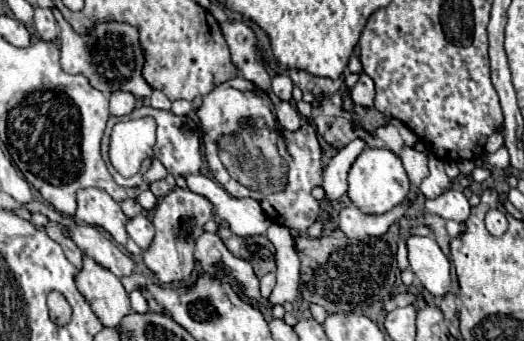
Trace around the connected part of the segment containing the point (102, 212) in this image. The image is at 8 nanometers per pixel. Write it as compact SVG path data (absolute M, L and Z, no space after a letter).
M94 187L78 189L76 197L78 197L78 209L74 215L76 221L102 227L116 239L116 243L126 245L128 239L128 233L124 229L126 215L104 189L94 189Z

